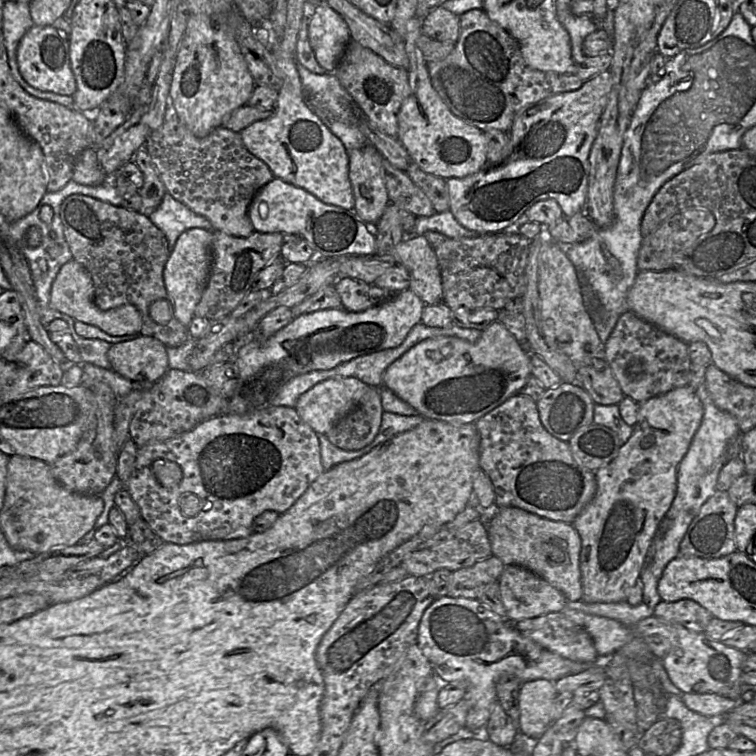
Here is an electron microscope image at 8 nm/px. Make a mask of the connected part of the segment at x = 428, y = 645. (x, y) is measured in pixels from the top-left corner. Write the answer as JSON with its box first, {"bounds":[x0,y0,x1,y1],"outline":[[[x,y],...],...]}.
{"bounds":[416,595,597,731],"outline":[[[449,595],[435,599],[425,610],[419,623],[416,644],[441,680],[466,682],[467,693],[464,694],[464,698],[469,701],[469,711],[464,727],[471,731],[486,725],[492,705],[497,702],[496,684],[502,677],[516,678],[521,684],[537,679],[555,682],[563,677],[578,674],[592,665],[597,665],[597,660],[595,663],[575,662],[543,648],[520,634],[513,626],[512,621],[490,611],[477,599],[453,598]]]}

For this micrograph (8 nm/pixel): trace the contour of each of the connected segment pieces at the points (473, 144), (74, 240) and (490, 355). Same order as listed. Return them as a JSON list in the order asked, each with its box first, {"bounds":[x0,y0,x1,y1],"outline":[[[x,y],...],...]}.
[{"bounds":[397,31,487,180],"outline":[[[407,31],[405,49],[409,59],[409,90],[398,113],[397,138],[411,160],[424,172],[444,180],[467,177],[487,164],[486,133],[465,123],[449,110],[431,84],[427,62],[417,48],[415,39],[415,33]]]},{"bounds":[59,194,189,347],"outline":[[[83,194],[67,197],[61,204],[59,214],[72,259],[91,275],[95,305],[104,311],[126,304],[134,305],[142,316],[141,336],[153,337],[166,347],[183,345],[189,334],[174,313],[165,325],[156,323],[149,316],[149,307],[153,302],[167,299],[163,271],[171,251],[163,231],[140,211],[113,206]]]},{"bounds":[382,321,531,424],"outline":[[[495,321],[482,331],[475,342],[441,336],[416,344],[386,369],[382,387],[411,405],[418,415],[448,423],[467,424],[477,421],[511,396],[519,394],[531,377],[531,371],[531,352],[515,339],[502,322]]]}]

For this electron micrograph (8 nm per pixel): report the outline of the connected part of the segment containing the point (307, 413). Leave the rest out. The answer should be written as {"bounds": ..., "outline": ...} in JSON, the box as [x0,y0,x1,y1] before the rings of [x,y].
{"bounds":[295,377,370,436],"outline":[[[354,377],[328,379],[303,393],[295,409],[318,436],[326,435],[361,402],[370,388]]]}

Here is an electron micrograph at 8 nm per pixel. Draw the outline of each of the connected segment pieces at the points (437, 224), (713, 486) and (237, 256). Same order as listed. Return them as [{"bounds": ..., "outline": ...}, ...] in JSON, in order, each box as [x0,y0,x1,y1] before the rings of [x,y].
[{"bounds":[409,209,479,239],"outline":[[[450,209],[444,212],[435,212],[431,216],[416,217],[412,234],[409,236],[424,236],[427,231],[436,231],[453,239],[479,235],[462,226]]]},{"bounds":[566,384,743,626],"outline":[[[706,384],[700,385],[696,393],[704,408],[702,423],[691,442],[689,450],[679,464],[675,498],[660,524],[658,533],[653,538],[649,547],[648,561],[643,567],[639,578],[643,589],[641,603],[633,606],[627,603],[627,601],[586,603],[579,600],[574,602],[568,601],[566,603],[567,608],[613,619],[626,626],[633,626],[642,619],[653,616],[655,606],[661,602],[661,597],[657,591],[657,585],[664,568],[671,560],[678,557],[680,543],[690,523],[699,513],[702,505],[718,491],[718,478],[723,466],[728,460],[728,447],[733,439],[739,434],[743,434],[740,431],[736,419],[714,404]]]},{"bounds":[194,230,283,322],"outline":[[[219,230],[211,231],[211,268],[201,299],[195,307],[194,317],[203,317],[213,322],[229,316],[251,290],[257,273],[273,259],[280,257],[283,234],[254,231],[246,238],[239,238]]]}]

